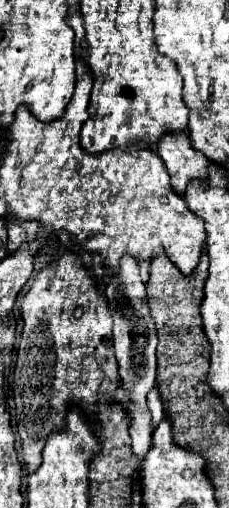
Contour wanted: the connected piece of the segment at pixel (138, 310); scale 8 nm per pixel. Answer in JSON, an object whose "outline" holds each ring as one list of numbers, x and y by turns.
{"outline":[[124,255,120,269,122,271,110,277,106,285,106,299,108,299,108,309,112,313,112,319,114,319,114,329,112,329,114,355,120,365,122,385,128,391,128,399,130,399,132,451,142,461,152,445,152,417,146,407,146,395,150,393,156,381,156,327,152,323,152,317,148,315,146,287,140,279,140,265,134,263,130,255]]}

